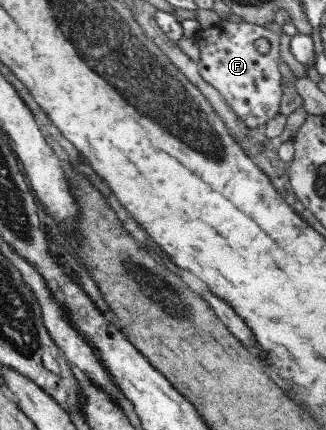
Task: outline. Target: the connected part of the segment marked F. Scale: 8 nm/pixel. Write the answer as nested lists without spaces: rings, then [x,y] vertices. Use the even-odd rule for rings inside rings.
[[[223,20],[204,31],[199,30],[193,38],[199,49],[199,60],[196,63],[197,72],[205,82],[208,82],[223,96],[227,104],[231,107],[231,110],[249,128],[261,128],[268,120],[271,120],[271,118],[279,113],[282,95],[280,80],[282,76],[277,68],[277,59],[279,58],[279,35],[277,33],[265,29],[261,25]],[[257,38],[265,38],[269,42],[267,53],[259,54],[255,47],[253,47],[253,42]]]

